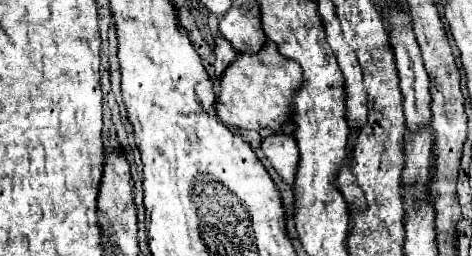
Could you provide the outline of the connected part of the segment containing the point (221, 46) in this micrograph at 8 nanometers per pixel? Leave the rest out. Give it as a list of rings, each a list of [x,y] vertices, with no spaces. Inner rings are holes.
[[[220,35],[220,37],[216,37],[216,49],[214,49],[214,53],[216,53],[216,63],[214,63],[214,67],[216,67],[216,79],[220,79],[220,75],[226,71],[226,67],[236,59],[236,51]]]

